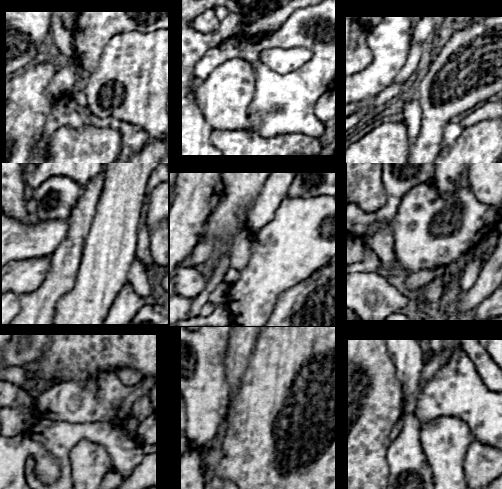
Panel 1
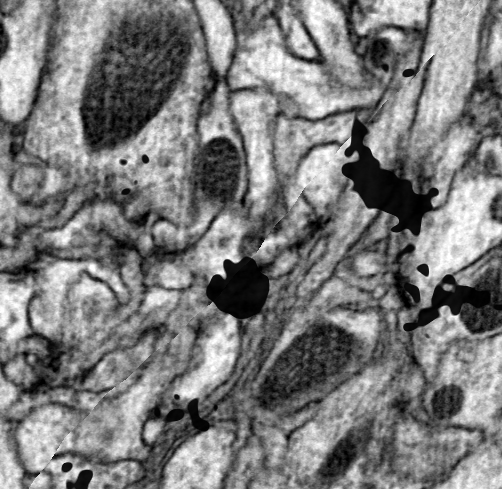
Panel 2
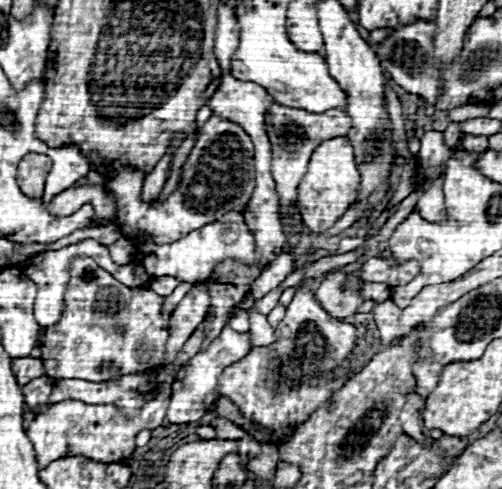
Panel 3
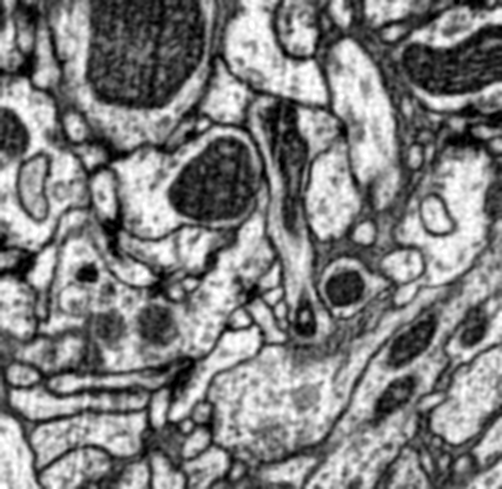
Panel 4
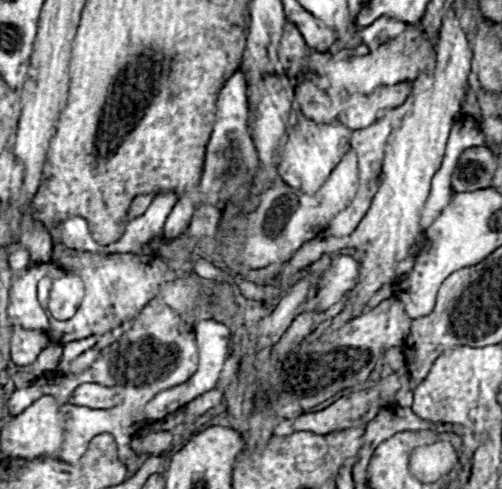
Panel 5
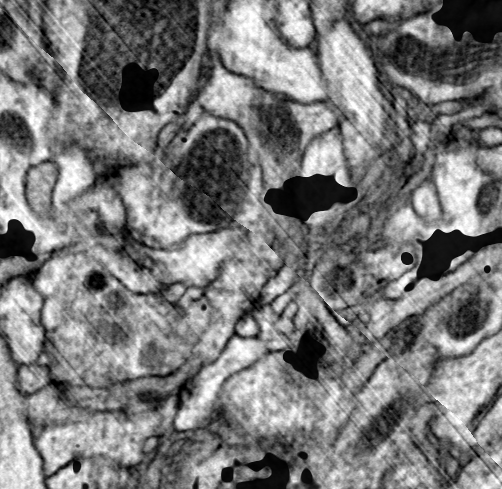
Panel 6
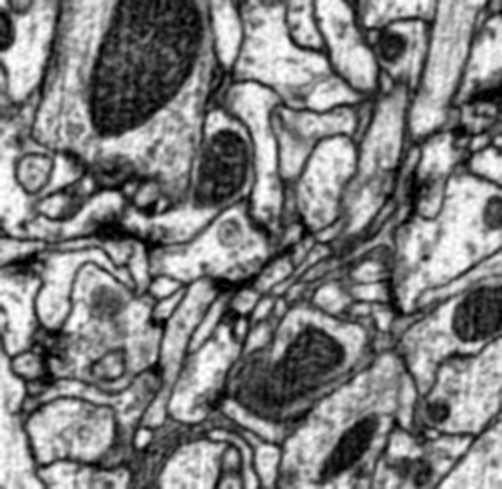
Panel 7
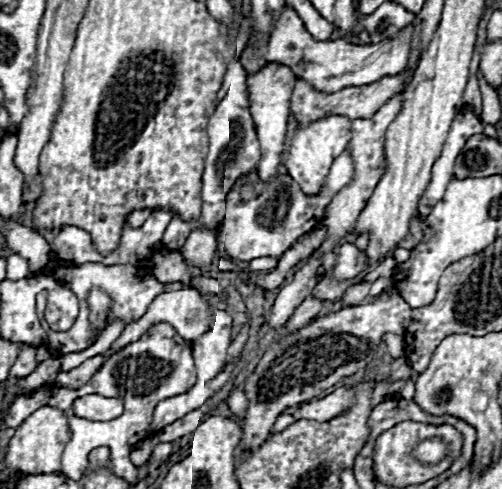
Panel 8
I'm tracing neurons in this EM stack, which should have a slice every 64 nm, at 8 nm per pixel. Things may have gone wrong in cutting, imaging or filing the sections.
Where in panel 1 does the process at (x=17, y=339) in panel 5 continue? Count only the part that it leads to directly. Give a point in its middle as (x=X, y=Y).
(x=208, y=23)

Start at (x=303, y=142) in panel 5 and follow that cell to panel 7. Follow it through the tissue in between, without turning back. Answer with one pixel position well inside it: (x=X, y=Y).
(x=319, y=192)

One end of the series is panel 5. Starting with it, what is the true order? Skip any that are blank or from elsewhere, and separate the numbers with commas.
5, 8, 1, 2, 7, 3, 6, 4

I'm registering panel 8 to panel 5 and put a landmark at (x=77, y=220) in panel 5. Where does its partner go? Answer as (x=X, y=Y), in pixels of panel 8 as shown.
(x=76, y=232)

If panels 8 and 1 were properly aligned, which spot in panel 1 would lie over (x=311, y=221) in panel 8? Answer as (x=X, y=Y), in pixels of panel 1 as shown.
(x=489, y=226)

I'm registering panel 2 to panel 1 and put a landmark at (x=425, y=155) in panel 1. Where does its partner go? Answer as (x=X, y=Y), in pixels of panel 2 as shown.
(x=255, y=455)

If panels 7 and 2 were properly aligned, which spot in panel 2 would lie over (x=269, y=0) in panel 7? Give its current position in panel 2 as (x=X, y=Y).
(x=261, y=9)

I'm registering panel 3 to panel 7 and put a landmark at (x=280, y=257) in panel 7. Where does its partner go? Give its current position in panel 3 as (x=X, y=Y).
(x=280, y=257)

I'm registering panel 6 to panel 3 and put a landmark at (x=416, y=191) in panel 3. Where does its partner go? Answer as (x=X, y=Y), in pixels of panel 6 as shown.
(x=409, y=184)

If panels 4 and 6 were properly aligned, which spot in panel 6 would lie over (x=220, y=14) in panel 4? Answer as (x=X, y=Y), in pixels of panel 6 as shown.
(x=213, y=7)

